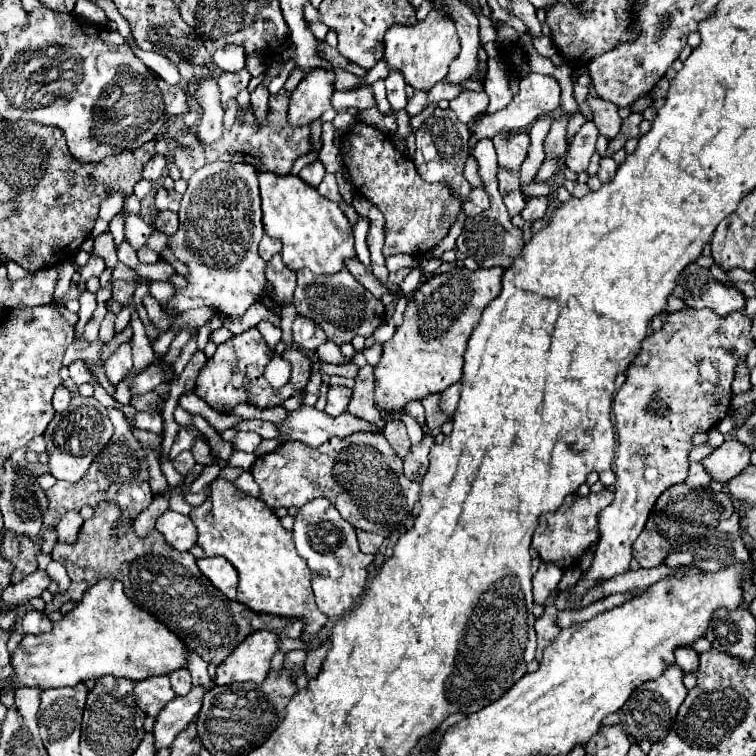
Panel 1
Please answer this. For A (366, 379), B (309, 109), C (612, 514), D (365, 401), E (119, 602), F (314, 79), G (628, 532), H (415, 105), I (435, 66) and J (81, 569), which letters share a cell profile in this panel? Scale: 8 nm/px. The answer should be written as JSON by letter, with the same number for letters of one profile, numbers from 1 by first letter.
{"A":1,"B":2,"C":3,"D":1,"E":4,"F":2,"G":3,"H":5,"I":6,"J":7}

